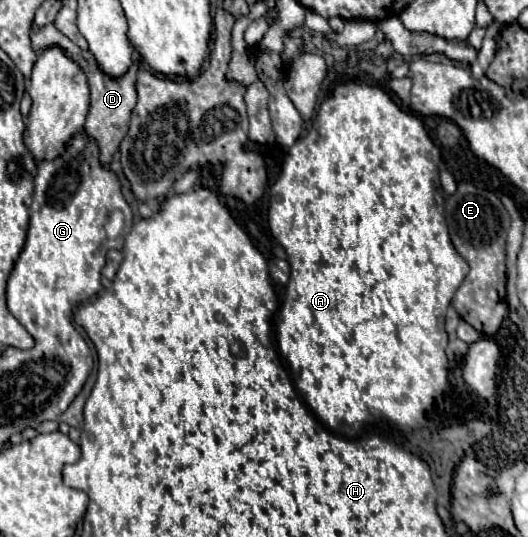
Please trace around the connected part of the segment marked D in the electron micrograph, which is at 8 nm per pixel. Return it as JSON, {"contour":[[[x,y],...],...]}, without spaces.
{"contour":[[[47,25],[43,27],[41,31],[31,31],[31,43],[33,43],[33,49],[37,53],[41,53],[47,45],[59,45],[61,49],[65,49],[65,53],[77,61],[81,65],[81,69],[85,71],[87,75],[87,81],[89,81],[89,89],[91,89],[91,109],[89,109],[89,115],[87,115],[87,123],[85,123],[85,131],[89,137],[93,137],[99,147],[101,147],[101,161],[107,165],[113,157],[113,153],[117,151],[121,139],[127,135],[127,127],[129,127],[129,117],[131,117],[131,111],[137,103],[137,91],[135,91],[135,77],[137,77],[137,71],[139,67],[145,63],[143,57],[137,53],[137,59],[135,63],[129,67],[129,71],[121,77],[109,77],[105,75],[101,69],[99,69],[99,63],[95,61],[95,57],[89,53],[89,51],[83,51],[79,49],[75,43],[71,43],[65,35],[61,35],[55,25]]]}

